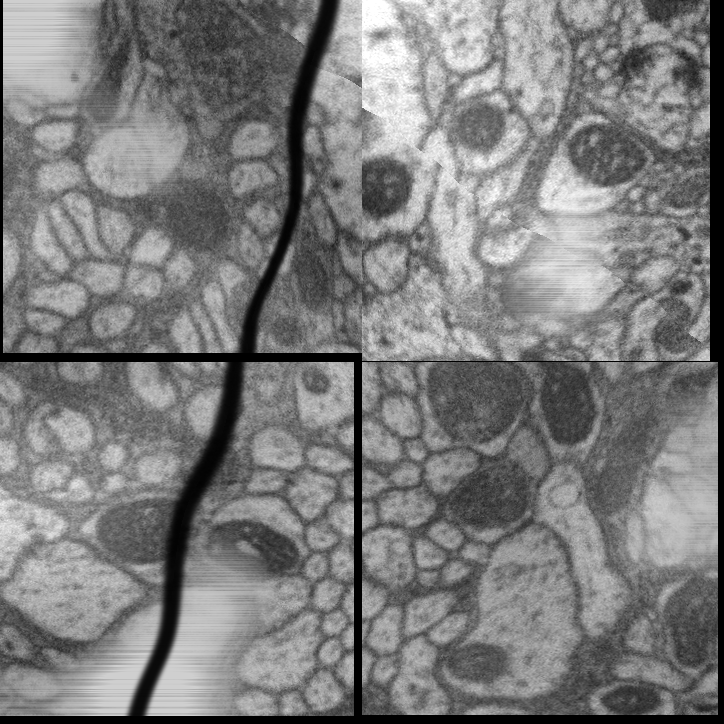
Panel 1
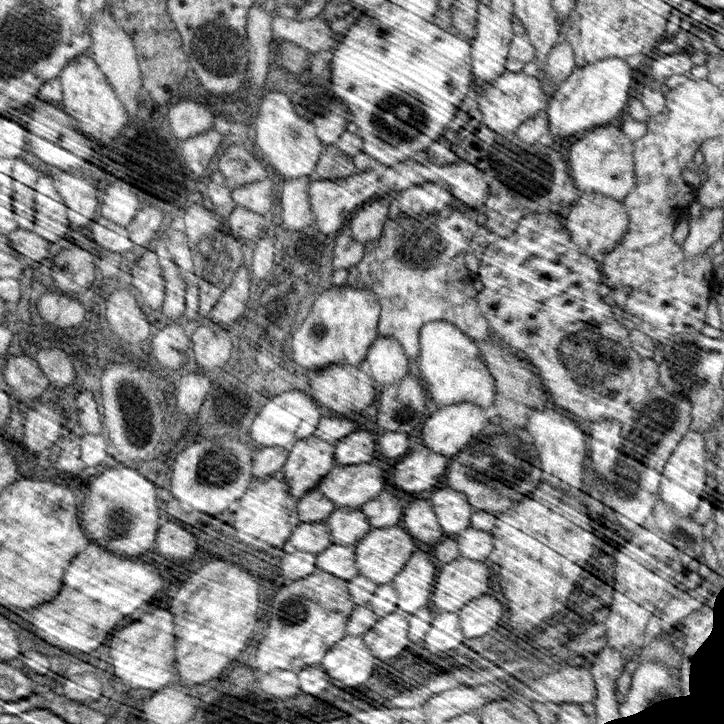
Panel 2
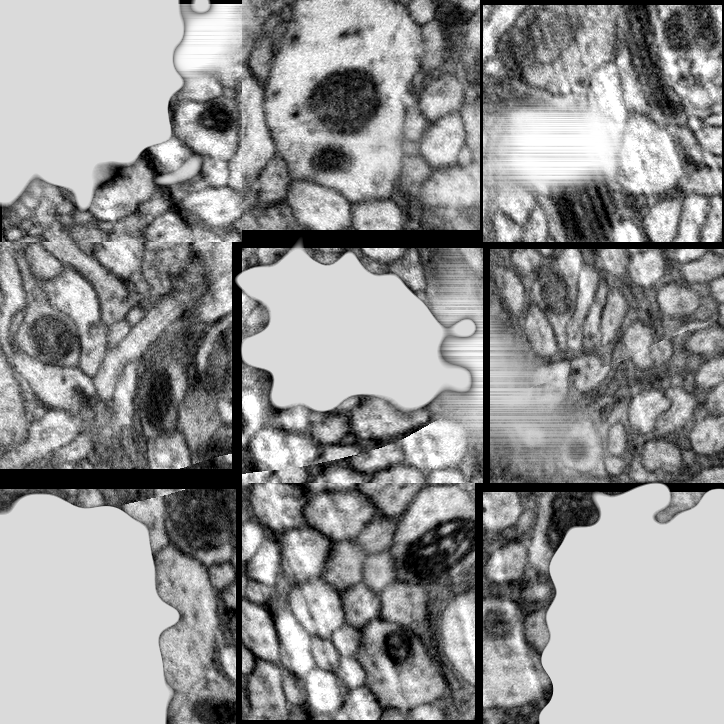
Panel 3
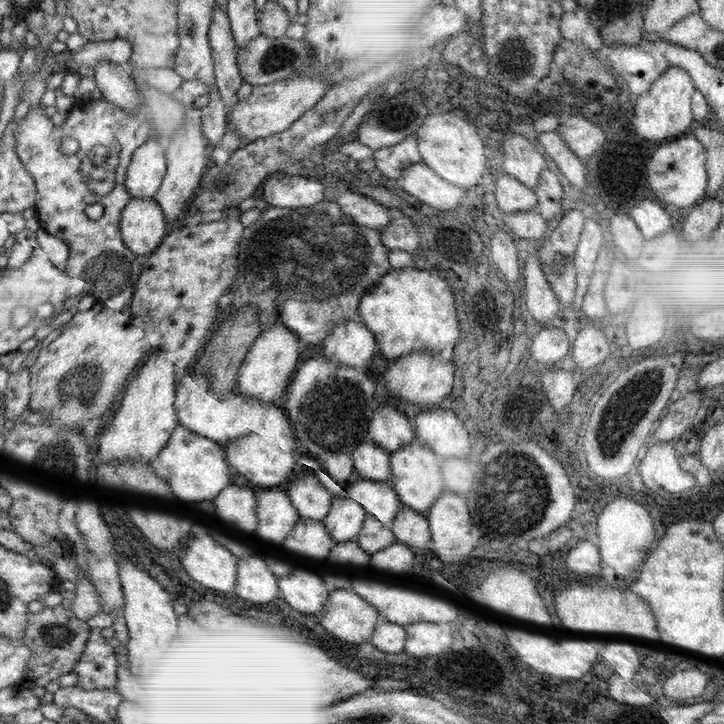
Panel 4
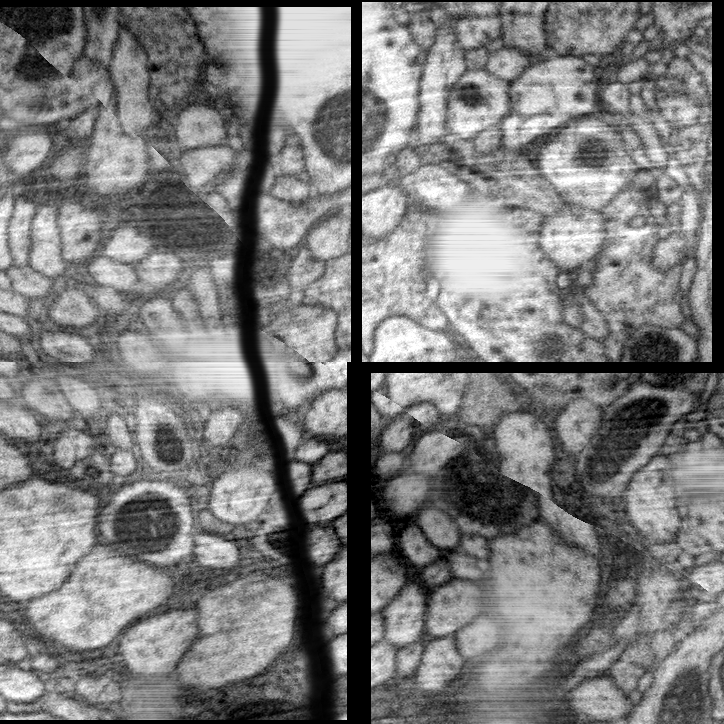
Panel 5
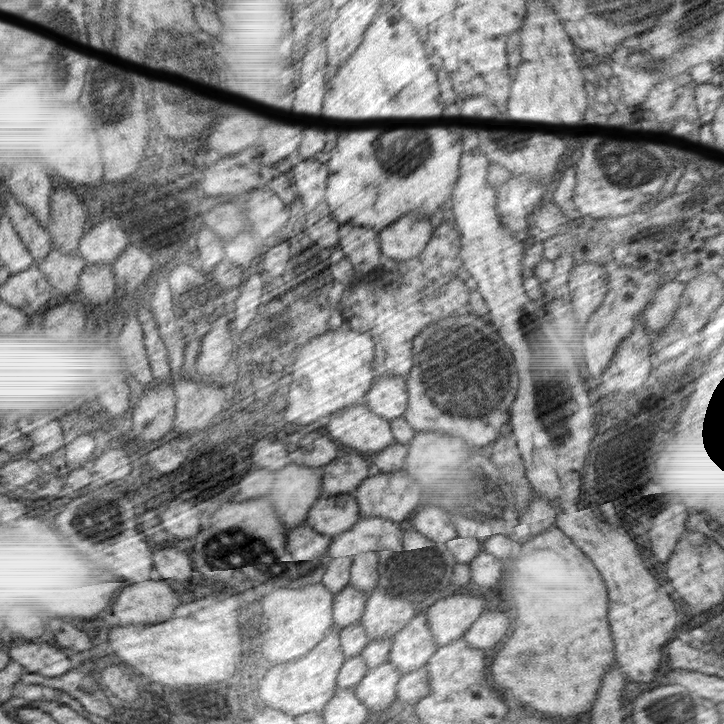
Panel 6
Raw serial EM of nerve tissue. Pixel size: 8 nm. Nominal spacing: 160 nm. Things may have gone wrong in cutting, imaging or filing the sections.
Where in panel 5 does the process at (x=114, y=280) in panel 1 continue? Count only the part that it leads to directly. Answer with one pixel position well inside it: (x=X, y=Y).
(x=25, y=282)

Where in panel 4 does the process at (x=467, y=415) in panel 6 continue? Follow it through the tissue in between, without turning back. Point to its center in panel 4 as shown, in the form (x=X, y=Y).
(x=266, y=370)

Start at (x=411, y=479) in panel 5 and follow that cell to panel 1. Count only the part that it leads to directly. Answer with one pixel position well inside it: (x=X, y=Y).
(x=413, y=508)

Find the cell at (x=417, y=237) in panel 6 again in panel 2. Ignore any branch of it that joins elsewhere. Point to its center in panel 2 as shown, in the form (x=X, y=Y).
(x=431, y=197)

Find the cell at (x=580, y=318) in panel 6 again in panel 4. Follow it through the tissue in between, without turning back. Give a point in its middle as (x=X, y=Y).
(x=143, y=224)

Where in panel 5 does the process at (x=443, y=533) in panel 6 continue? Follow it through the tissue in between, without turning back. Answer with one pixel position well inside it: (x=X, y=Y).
(x=440, y=531)

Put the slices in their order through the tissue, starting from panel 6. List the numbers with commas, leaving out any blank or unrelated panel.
6, 1, 3, 5, 2, 4

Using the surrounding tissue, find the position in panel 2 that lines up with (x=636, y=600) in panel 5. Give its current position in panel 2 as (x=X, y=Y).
(x=623, y=585)

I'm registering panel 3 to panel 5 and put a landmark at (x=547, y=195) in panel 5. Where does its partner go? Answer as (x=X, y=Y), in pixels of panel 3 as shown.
(x=150, y=203)

